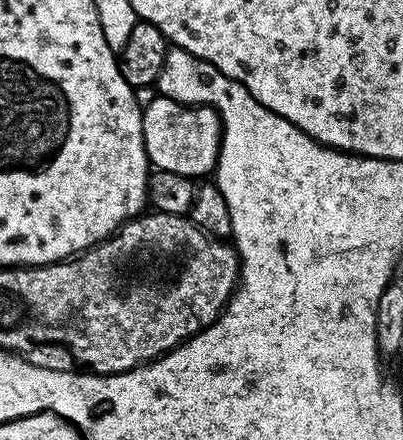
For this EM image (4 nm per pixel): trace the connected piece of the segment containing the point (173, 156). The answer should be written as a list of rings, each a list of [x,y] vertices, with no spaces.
[[[162,95],[142,106],[143,138],[148,162],[155,169],[173,171],[173,175],[185,175],[203,179],[212,172],[219,158],[219,140],[223,137],[223,123],[219,113],[207,105],[189,106]]]

